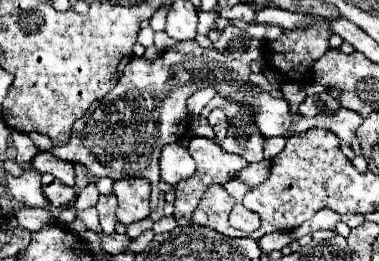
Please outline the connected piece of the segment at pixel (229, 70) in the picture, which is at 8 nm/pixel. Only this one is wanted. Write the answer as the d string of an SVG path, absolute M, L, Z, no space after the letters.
M182 41L166 49L154 63L146 63L142 57L132 57L116 87L102 99L94 101L94 105L90 105L90 109L74 123L70 141L66 145L52 147L50 153L60 159L84 163L96 177L110 177L114 181L124 177L148 179L152 183L150 209L156 211L160 205L160 147L170 141L174 143L184 135L188 125L186 99L194 91L210 85L218 95L246 107L260 133L266 137L280 135L290 139L304 135L308 129L322 127L350 145L356 139L356 129L362 125L362 117L350 109L338 109L336 113L322 113L314 117L292 113L286 99L272 97L260 85L250 81L250 63L246 59L230 59L216 49L202 49L196 41Z

